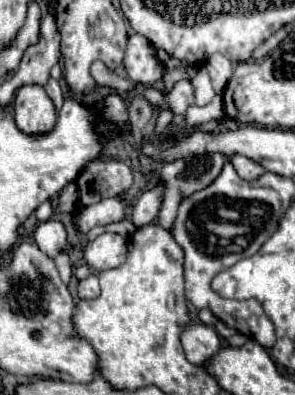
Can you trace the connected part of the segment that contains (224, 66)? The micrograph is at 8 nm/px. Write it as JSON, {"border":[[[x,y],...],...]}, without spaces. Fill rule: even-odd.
{"border":[[[212,54],[206,60],[206,68],[210,72],[210,78],[212,78],[212,84],[214,84],[216,94],[222,94],[226,82],[230,80],[230,74],[234,72],[232,62],[226,56],[222,56],[222,54]]]}

